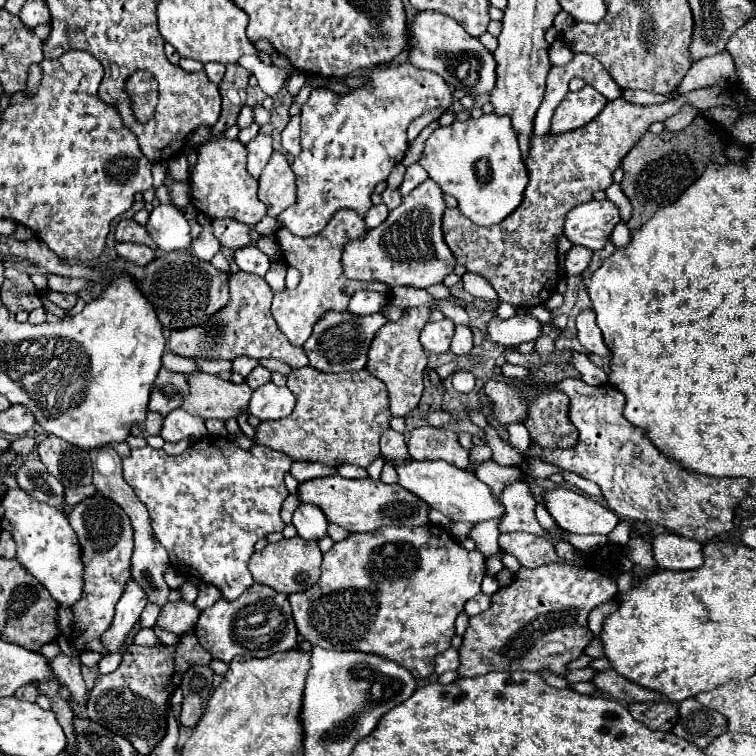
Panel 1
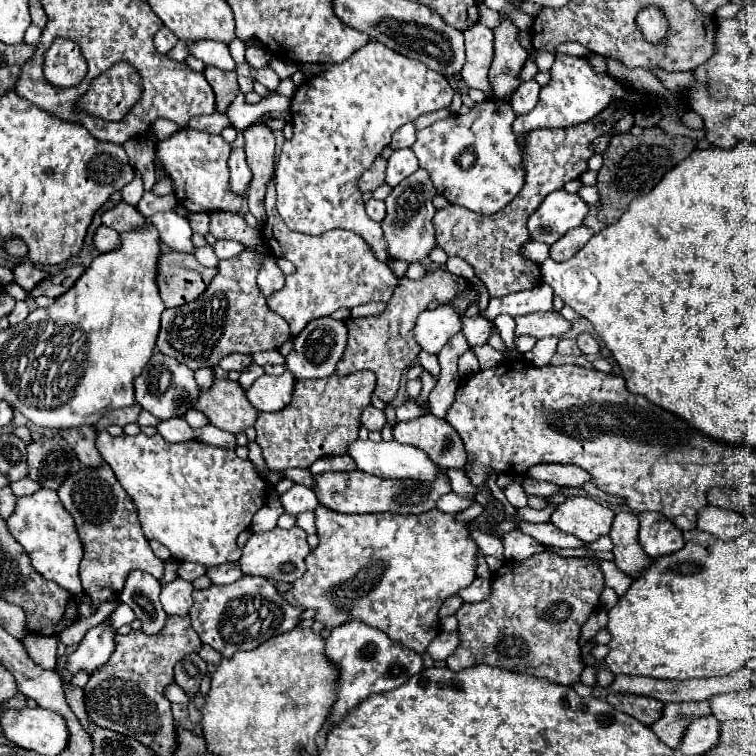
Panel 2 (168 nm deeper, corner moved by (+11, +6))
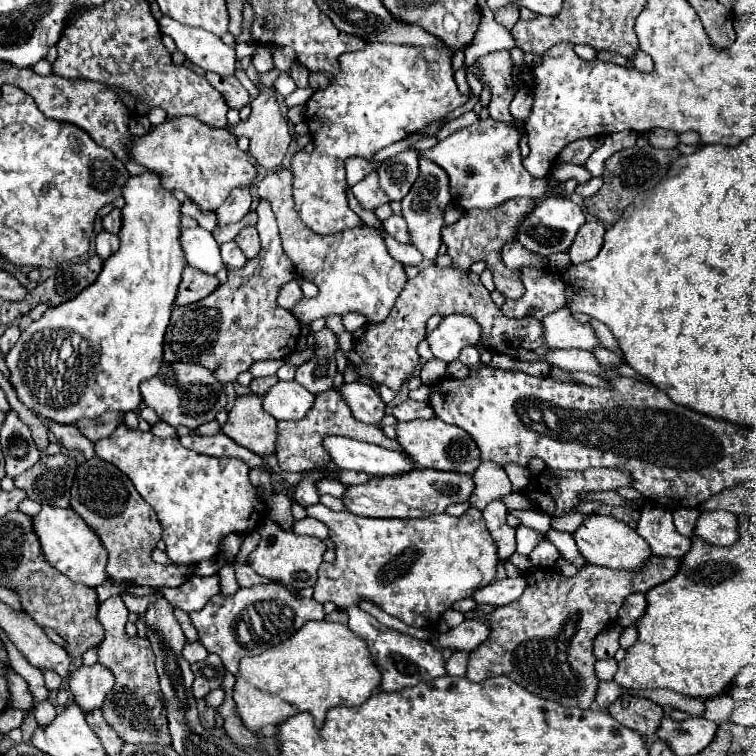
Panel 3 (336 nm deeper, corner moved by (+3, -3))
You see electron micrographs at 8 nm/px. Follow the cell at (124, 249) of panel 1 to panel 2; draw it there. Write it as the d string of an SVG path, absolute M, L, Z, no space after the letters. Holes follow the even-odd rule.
M101 225L93 237L93 243L95 247L101 251L101 253L107 253L107 251L113 251L113 249L119 249L121 241L119 241L119 233Z

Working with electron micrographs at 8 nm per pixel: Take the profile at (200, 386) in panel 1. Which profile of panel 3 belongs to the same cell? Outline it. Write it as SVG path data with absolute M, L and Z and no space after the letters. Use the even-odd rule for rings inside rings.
M245 394L237 396L235 406L231 408L229 418L221 430L239 446L259 456L267 456L275 452L275 424L277 420L263 410L261 398L255 394Z

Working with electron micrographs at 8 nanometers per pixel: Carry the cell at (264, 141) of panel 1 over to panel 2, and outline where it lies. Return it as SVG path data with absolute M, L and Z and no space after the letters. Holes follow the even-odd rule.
M233 149L229 157L229 189L235 195L243 195L251 183L251 169L245 161L245 151L243 149Z

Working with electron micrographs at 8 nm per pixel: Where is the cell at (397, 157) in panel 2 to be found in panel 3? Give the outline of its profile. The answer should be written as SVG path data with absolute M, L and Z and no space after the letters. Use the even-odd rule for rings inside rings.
M415 150L401 152L379 166L379 182L389 200L403 200L419 174L419 158Z

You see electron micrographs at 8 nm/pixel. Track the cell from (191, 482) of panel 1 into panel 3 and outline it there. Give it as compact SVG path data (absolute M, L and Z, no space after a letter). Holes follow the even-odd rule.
M125 424L109 436L95 444L95 454L113 466L117 466L141 494L141 498L155 510L157 520L163 528L163 542L167 546L167 556L175 564L195 564L215 558L221 550L225 536L237 532L245 534L257 528L259 522L267 516L265 504L259 500L255 486L249 480L249 466L239 458L213 458L187 450L177 436L157 438L153 432L127 430Z

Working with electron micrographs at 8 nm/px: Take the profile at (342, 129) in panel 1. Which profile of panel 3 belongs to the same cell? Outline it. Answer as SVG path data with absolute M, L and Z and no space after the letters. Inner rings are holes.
M369 42L365 50L343 54L339 74L305 104L305 122L315 148L311 154L297 152L291 158L293 200L301 222L321 236L363 226L365 222L347 204L345 160L361 156L373 164L375 152L445 118L467 100L453 80L449 50Z

